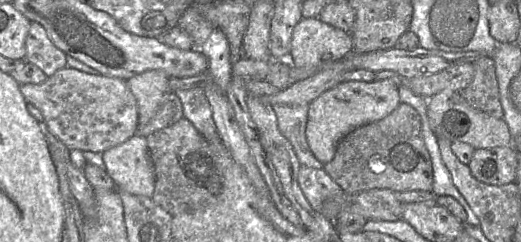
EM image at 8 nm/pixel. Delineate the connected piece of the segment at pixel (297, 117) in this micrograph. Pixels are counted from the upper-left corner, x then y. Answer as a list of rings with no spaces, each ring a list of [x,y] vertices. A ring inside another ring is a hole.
[[[275,104],[272,109],[277,116],[280,132],[291,143],[301,166],[324,170],[324,164],[315,158],[306,138],[309,105]]]

